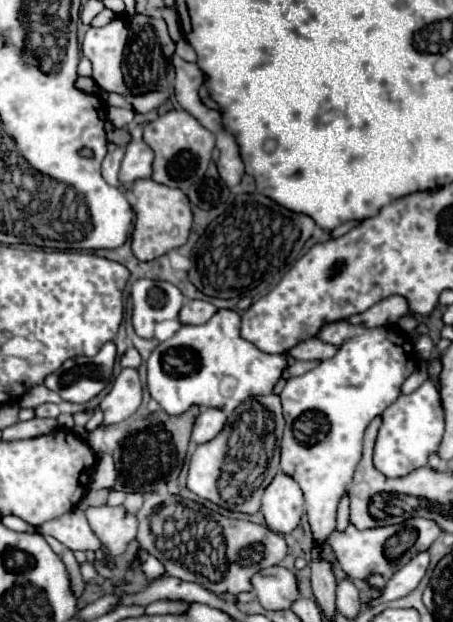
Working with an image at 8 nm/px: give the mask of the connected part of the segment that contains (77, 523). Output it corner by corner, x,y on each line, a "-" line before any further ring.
79,507
61,515
59,519
47,521
35,529
39,535
55,537
69,551
99,551
103,547
101,541
97,539
97,535
93,535
93,531
85,519
85,513

